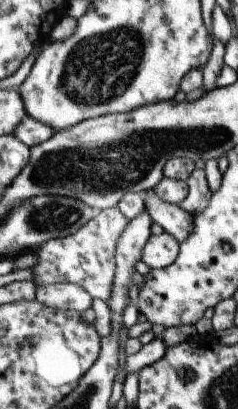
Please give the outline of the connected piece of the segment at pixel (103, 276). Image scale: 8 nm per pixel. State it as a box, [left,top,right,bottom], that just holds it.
[31,207,129,303]

